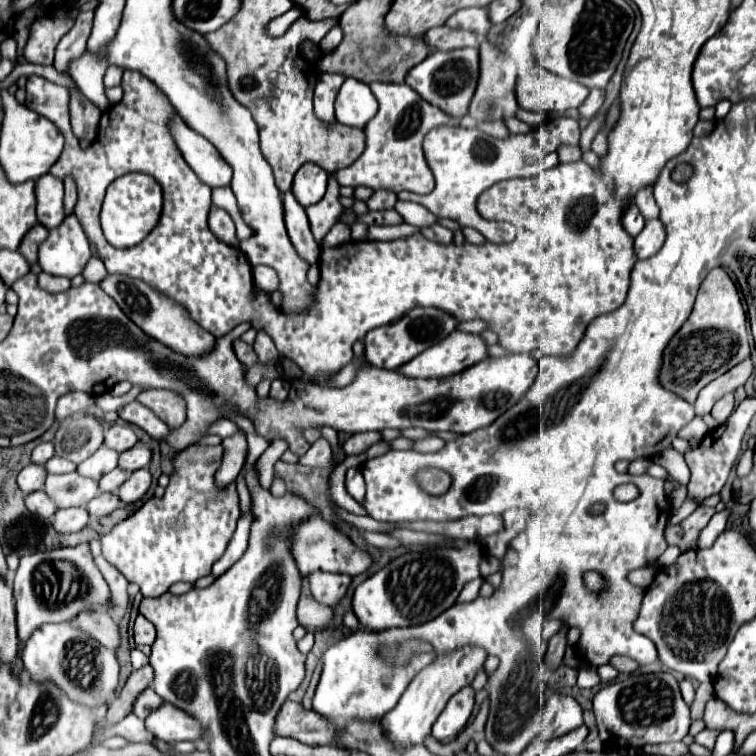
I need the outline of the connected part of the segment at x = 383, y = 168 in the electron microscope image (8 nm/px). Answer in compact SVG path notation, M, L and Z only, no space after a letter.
M374 82L370 84L372 94L378 100L376 116L366 124L366 150L364 154L350 164L348 168L336 170L332 176L340 186L368 186L372 190L384 188L392 192L414 192L428 194L434 188L434 176L424 160L422 140L424 136L436 128L452 124L452 116L438 110L434 104L426 102L416 90L408 84L392 84L392 82Z

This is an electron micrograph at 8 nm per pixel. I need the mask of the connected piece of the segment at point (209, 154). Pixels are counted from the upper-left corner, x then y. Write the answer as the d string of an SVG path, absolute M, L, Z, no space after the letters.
M178 114L170 118L168 128L184 160L202 182L206 182L212 188L230 184L232 168L222 160L218 150L204 136L190 130Z

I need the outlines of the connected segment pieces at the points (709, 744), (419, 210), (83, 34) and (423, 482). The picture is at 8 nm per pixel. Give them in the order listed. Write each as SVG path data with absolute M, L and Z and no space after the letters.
M705 728L703 731L698 733L694 737L694 741L700 745L705 746L710 750L713 750L716 738L719 733L720 733L720 730L711 730L711 729Z
M398 200L396 202L396 210L404 218L404 222L408 222L408 224L412 224L416 228L430 226L430 224L436 222L436 216L432 212L428 212L424 206L414 204L414 202L402 202L402 200Z
M82 10L78 14L72 30L60 40L60 44L56 48L56 58L54 58L54 66L58 70L66 72L68 62L72 58L78 58L86 50L86 42L88 42L90 32L92 32L92 18L94 18L92 10Z
M424 470L418 474L418 484L428 494L444 494L450 488L450 476L442 470Z

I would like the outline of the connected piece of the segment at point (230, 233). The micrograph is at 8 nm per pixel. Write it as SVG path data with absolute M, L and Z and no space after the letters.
M212 206L210 210L210 218L208 218L210 230L214 232L216 238L220 238L222 242L230 244L230 246L238 246L236 240L236 230L234 230L234 222L230 218L230 214L218 206Z

